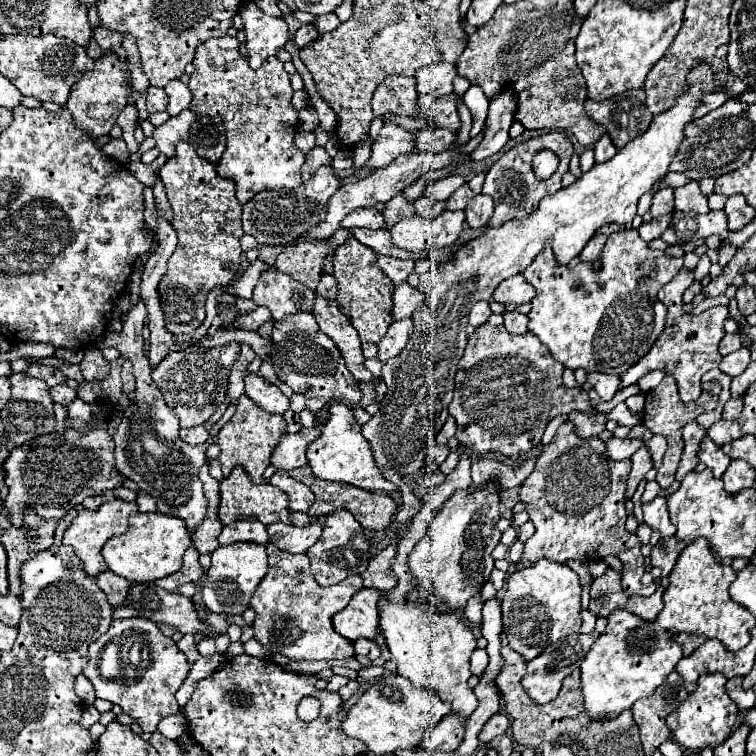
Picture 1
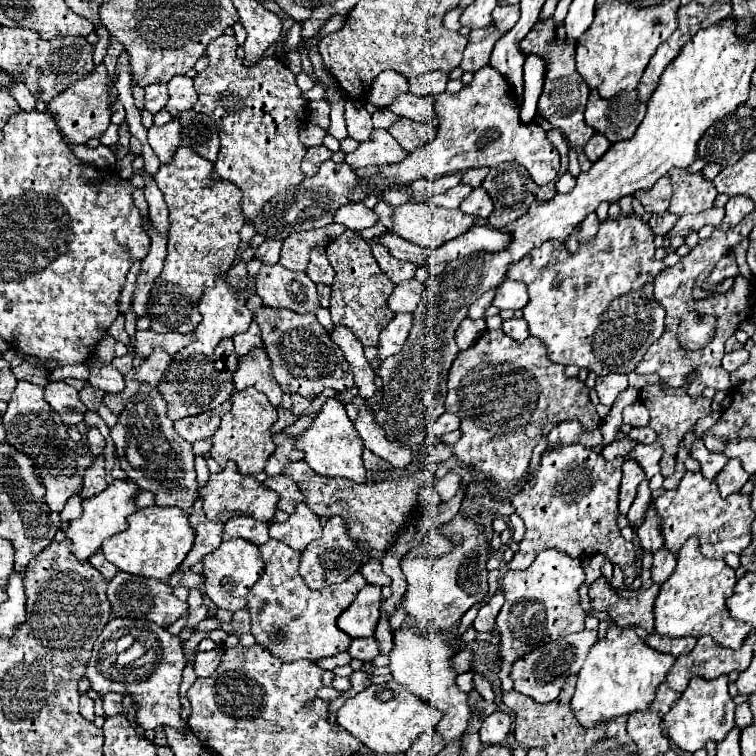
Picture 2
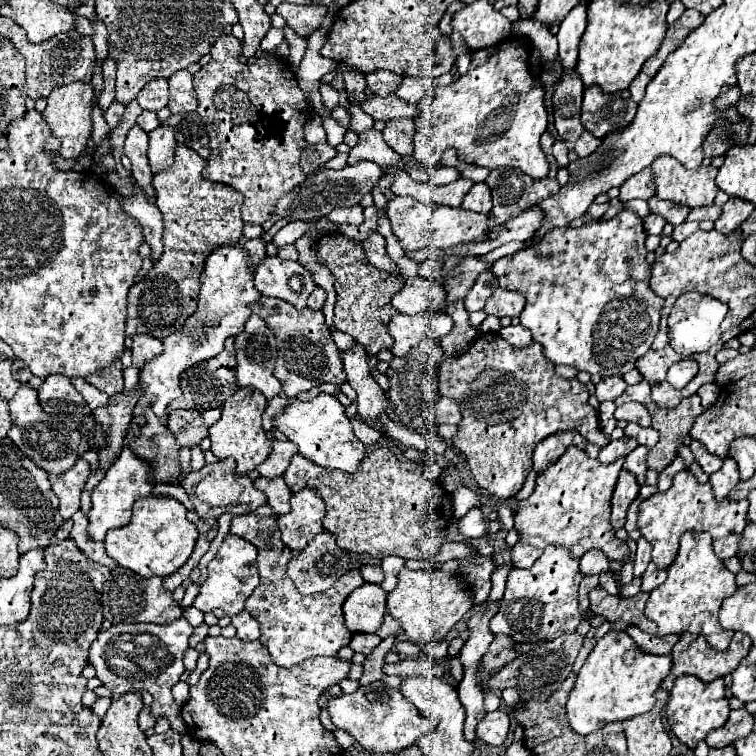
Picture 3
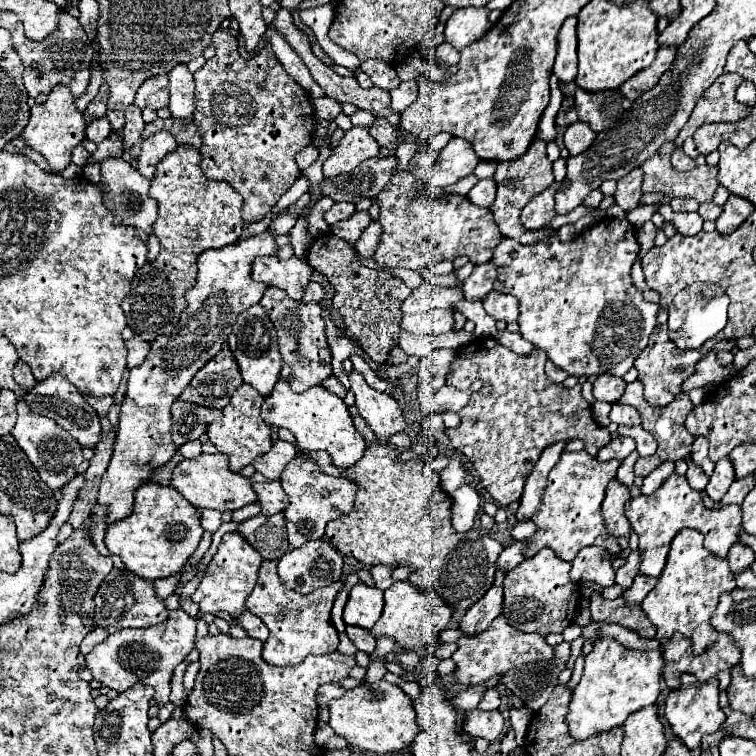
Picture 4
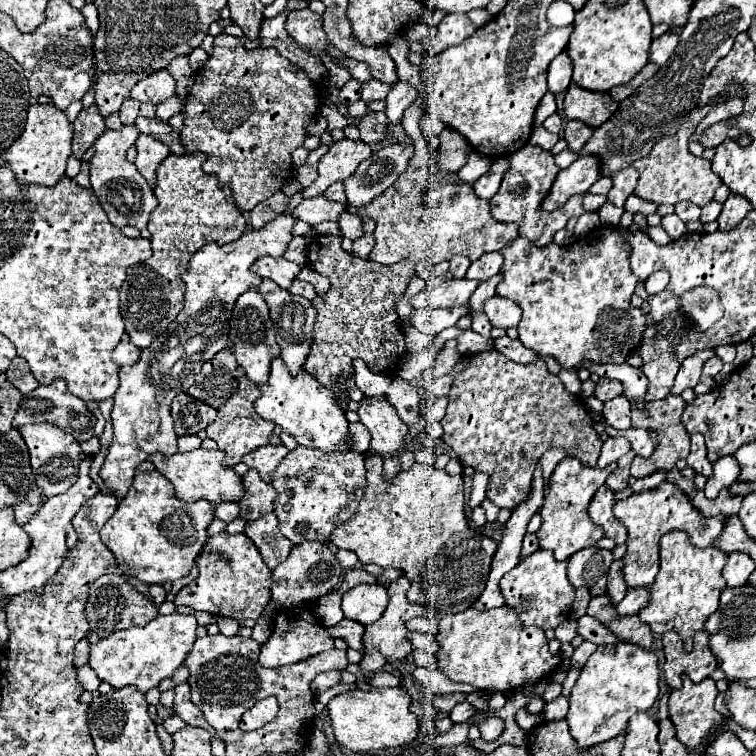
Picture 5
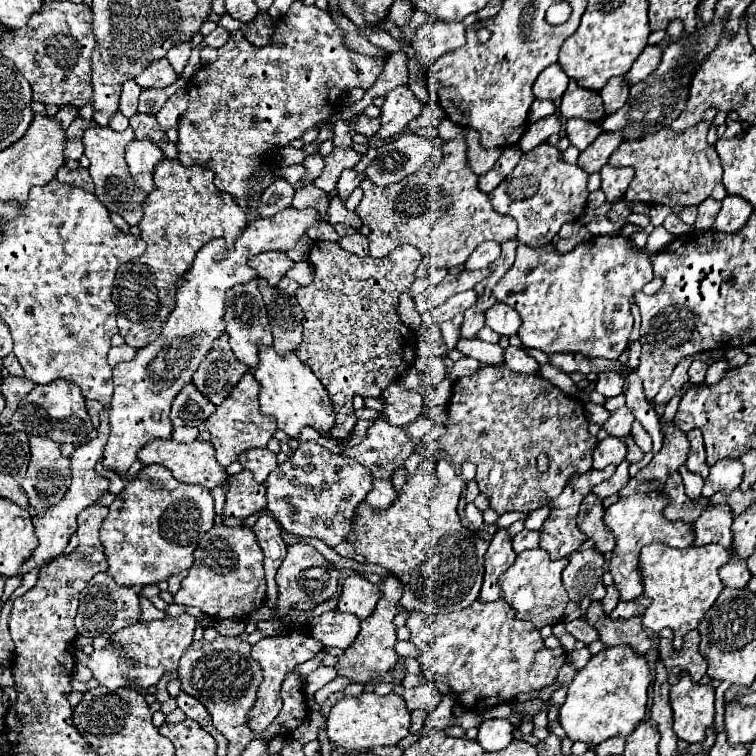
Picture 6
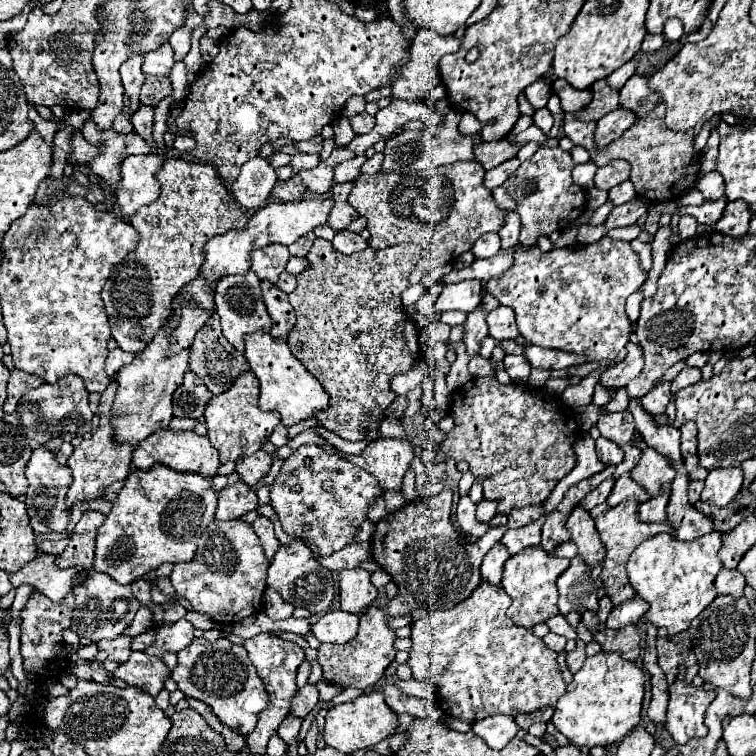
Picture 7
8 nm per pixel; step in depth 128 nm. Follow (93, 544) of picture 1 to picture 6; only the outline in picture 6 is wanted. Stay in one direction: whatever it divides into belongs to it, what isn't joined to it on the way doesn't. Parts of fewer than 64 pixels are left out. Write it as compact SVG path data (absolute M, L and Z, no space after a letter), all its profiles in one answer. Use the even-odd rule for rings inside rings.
M286 208L270 218L258 218L246 226L240 238L228 244L224 238L216 238L202 246L190 266L182 276L184 284L176 294L176 308L162 326L160 336L148 346L140 348L130 362L122 362L113 368L114 392L110 402L110 436L104 448L104 468L114 470L118 476L126 476L128 468L136 462L138 450L156 438L170 438L170 404L178 392L192 382L200 360L212 350L218 336L226 332L224 328L224 294L236 284L244 284L256 278L256 272L248 266L254 254L266 250L294 248L300 236L318 220L316 210L294 210Z

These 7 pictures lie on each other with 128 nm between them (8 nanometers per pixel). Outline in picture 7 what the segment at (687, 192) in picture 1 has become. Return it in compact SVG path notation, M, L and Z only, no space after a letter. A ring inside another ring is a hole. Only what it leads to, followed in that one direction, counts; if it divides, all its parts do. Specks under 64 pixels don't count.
M658 104L648 116L636 120L618 140L614 140L608 148L598 150L594 144L594 130L596 122L582 122L572 114L564 116L564 134L576 144L590 152L592 162L596 166L604 166L610 160L622 158L630 162L632 174L630 180L638 196L644 196L650 202L662 200L678 200L684 192L688 192L694 182L698 180L700 172L700 154L694 152L694 128L688 132L674 132L668 130L664 124L664 104Z

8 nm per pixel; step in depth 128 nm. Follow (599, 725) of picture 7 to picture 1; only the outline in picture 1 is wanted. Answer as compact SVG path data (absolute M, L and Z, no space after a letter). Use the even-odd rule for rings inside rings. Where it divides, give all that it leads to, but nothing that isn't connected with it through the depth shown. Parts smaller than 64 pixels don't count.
M616 610L608 616L606 630L594 640L588 656L582 662L582 694L586 712L592 720L606 718L606 716L618 716L622 710L632 708L638 698L652 696L654 690L666 680L666 676L676 668L678 660L682 658L682 646L672 640L670 632L664 632L662 628L656 628L656 624L650 624L642 620L636 614L630 614L626 610Z

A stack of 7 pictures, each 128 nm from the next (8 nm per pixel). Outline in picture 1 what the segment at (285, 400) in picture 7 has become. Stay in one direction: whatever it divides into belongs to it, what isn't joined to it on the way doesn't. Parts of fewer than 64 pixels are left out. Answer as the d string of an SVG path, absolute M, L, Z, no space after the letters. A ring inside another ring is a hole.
M334 402L330 406L330 418L322 426L322 436L308 446L306 458L308 458L308 466L312 468L312 472L322 480L346 482L346 484L352 484L352 486L358 486L370 492L382 492L382 494L398 492L398 486L386 480L382 472L376 468L370 444L362 436L362 428L354 418L352 408L340 402Z

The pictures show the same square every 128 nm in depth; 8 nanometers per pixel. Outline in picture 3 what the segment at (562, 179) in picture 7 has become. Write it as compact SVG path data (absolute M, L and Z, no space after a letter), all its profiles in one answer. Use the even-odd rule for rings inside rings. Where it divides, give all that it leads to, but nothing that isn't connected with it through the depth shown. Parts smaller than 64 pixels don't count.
M546 132L544 138L542 138L542 150L544 150L544 152L548 154L548 158L550 158L550 176L544 178L544 180L540 180L540 182L538 182L538 180L532 180L530 176L524 176L524 172L520 172L518 168L498 168L498 170L492 170L492 172L490 172L490 176L486 178L486 184L490 186L492 200L494 200L494 208L492 208L490 216L494 218L496 224L504 224L508 218L512 218L512 216L516 216L516 214L520 214L520 212L532 208L540 198L546 196L546 194L540 194L540 190L552 190L552 194L554 194L554 192L560 188L560 184L556 182L558 164L556 164L556 160L554 160L552 152L550 152L550 148L552 148L554 142L556 142L556 136L552 136L550 132Z

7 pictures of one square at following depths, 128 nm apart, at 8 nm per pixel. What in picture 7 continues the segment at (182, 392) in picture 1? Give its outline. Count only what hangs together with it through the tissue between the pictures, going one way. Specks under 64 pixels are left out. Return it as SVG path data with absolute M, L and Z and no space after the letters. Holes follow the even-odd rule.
M212 314L212 320L208 320L206 326L196 334L194 344L192 344L190 350L192 350L192 354L190 354L190 370L206 384L206 388L214 396L226 392L240 374L250 370L246 358L224 338L224 334L220 330L220 320L218 320L216 314Z

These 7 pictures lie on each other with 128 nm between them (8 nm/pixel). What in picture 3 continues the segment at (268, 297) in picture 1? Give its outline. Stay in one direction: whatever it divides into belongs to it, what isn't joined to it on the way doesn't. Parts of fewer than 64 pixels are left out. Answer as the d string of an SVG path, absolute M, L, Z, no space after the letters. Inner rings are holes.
M266 256L258 264L254 284L262 296L286 300L298 310L306 306L306 300L316 286L310 278L310 272L302 264L280 260L278 256ZM338 329L331 330L332 338L341 351L348 351L352 347L354 338Z

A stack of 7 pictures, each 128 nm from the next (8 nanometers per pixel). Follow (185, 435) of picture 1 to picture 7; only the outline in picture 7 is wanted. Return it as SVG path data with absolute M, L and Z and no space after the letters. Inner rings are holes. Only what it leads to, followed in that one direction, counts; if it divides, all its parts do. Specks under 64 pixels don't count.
M188 370L182 386L174 392L174 416L198 420L202 418L204 408L210 400L212 400L212 394L208 392L208 388L204 388L202 380Z

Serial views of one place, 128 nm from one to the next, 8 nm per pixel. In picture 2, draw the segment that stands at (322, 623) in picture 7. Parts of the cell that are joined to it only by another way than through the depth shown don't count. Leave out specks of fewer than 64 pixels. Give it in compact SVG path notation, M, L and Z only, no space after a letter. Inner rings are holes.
M372 636L370 638L354 638L348 652L352 658L358 658L362 662L366 662L366 660L372 662L378 656L378 644Z

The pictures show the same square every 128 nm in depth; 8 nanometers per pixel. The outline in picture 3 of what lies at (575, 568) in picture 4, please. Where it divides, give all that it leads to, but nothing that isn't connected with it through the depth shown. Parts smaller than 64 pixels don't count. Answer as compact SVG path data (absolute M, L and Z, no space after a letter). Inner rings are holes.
M588 550L582 558L580 558L580 570L588 576L588 574L602 574L608 572L608 558L604 556L604 552L600 550Z

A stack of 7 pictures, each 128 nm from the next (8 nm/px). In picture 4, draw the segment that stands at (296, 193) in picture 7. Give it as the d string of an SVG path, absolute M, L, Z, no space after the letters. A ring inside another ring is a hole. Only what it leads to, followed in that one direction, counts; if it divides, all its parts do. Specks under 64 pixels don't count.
M340 202L340 204L334 204L326 214L324 214L324 220L326 224L336 224L340 220L348 220L348 216L352 216L356 212L356 206L354 204L348 204L348 202Z

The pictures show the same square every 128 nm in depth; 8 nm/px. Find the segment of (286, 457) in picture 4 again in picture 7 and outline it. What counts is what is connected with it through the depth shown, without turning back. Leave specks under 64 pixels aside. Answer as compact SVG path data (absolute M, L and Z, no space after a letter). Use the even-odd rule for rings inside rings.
M258 450L258 452L250 454L250 456L240 456L236 460L236 472L240 474L240 478L246 484L254 486L268 474L270 464L272 464L272 456L266 454L264 450Z

